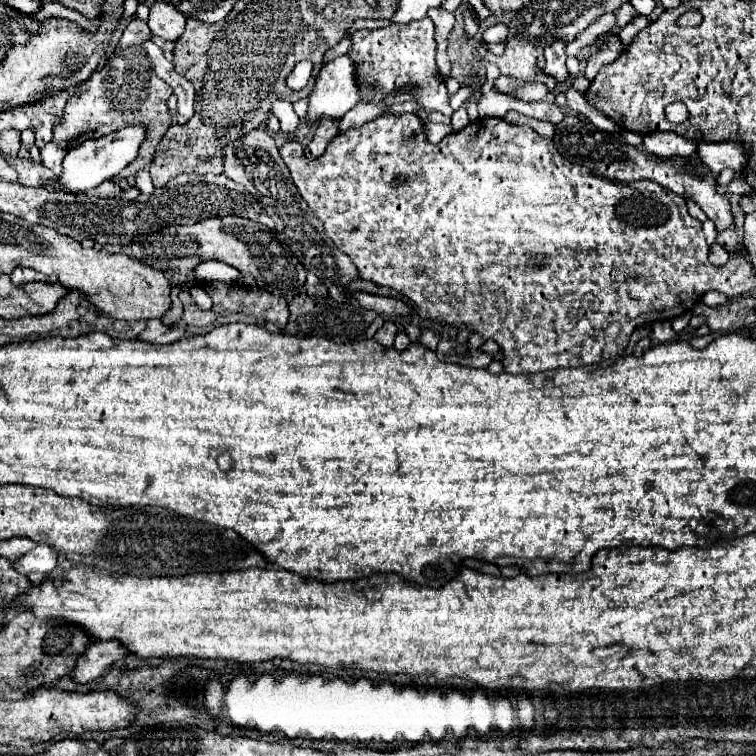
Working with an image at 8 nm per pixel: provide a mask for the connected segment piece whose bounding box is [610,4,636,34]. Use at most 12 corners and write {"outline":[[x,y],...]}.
{"outline":[[622,4],[610,32],[620,32],[634,16],[632,4]]}

